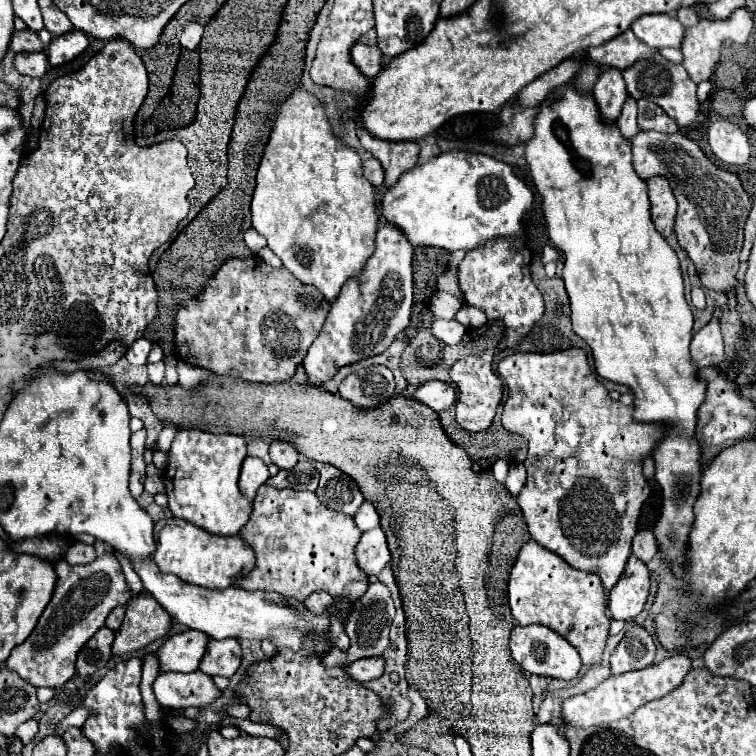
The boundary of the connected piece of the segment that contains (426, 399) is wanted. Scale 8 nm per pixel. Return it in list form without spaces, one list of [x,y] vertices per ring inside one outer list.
[[[426,381],[426,383],[422,383],[412,393],[412,399],[416,399],[418,403],[428,405],[434,411],[444,411],[456,401],[452,385],[448,385],[444,381]]]

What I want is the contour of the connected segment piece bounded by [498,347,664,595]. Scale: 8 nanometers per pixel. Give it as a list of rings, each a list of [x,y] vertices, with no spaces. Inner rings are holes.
[[[570,347],[566,351],[554,351],[554,353],[512,353],[512,355],[504,357],[498,363],[498,375],[504,381],[504,385],[508,385],[506,387],[508,389],[508,397],[506,397],[504,411],[502,411],[502,425],[504,425],[504,429],[508,429],[508,431],[512,431],[516,435],[524,435],[526,441],[528,441],[528,457],[524,461],[526,471],[528,471],[528,479],[526,479],[524,489],[516,497],[516,501],[518,501],[518,505],[522,509],[524,521],[528,525],[528,533],[536,543],[540,543],[542,547],[546,547],[552,553],[560,555],[574,569],[596,573],[600,577],[600,581],[602,581],[602,587],[604,587],[606,595],[608,595],[608,591],[620,579],[620,575],[624,571],[624,565],[626,565],[626,561],[628,561],[628,557],[632,553],[630,547],[632,547],[632,537],[638,531],[638,517],[640,517],[644,501],[650,495],[650,485],[648,485],[646,477],[642,475],[642,459],[652,453],[652,449],[656,447],[656,443],[660,441],[660,437],[664,433],[664,427],[662,425],[638,423],[638,421],[632,419],[632,405],[626,407],[626,405],[620,405],[618,401],[612,401],[608,397],[606,387],[596,381],[596,375],[588,365],[584,349],[578,349],[578,347]]]

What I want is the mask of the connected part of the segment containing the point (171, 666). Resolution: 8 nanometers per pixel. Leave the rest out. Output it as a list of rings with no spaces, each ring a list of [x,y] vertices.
[[[188,629],[182,633],[174,633],[154,653],[160,671],[180,671],[180,673],[196,671],[204,655],[206,641],[208,637],[200,631]]]

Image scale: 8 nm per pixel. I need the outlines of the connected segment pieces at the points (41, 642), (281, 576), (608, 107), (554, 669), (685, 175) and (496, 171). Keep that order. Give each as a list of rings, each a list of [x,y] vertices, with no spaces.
[[[104,553],[88,565],[68,565],[62,559],[54,565],[54,569],[58,581],[50,603],[46,605],[30,637],[14,647],[10,657],[6,659],[8,669],[16,671],[24,681],[32,683],[34,687],[60,687],[70,681],[76,673],[74,663],[82,645],[100,627],[104,627],[104,621],[114,607],[126,605],[132,597],[120,561],[114,553]]]
[[[262,485],[254,499],[252,515],[248,525],[240,529],[240,537],[256,551],[256,569],[248,575],[238,579],[236,587],[246,591],[276,591],[286,597],[294,597],[296,601],[306,601],[306,597],[314,591],[326,591],[334,599],[344,601],[358,601],[364,591],[368,589],[368,575],[356,565],[354,547],[360,539],[362,531],[356,527],[354,519],[328,509],[320,503],[318,495],[312,491],[294,491],[294,489],[276,489],[272,485]]]
[[[604,69],[592,95],[596,99],[598,113],[602,113],[602,121],[608,125],[616,123],[620,117],[620,109],[628,97],[620,69]]]
[[[516,625],[510,635],[510,651],[512,651],[514,661],[524,671],[544,675],[544,677],[568,681],[568,679],[574,679],[582,667],[582,659],[580,659],[578,651],[564,637],[558,637],[556,631],[552,631],[550,627],[544,627],[544,625],[526,625],[526,627]]]
[[[640,131],[632,139],[632,165],[640,179],[664,175],[670,181],[678,211],[674,217],[674,233],[678,245],[692,259],[698,277],[706,289],[726,295],[738,289],[738,255],[744,241],[744,223],[750,213],[750,197],[740,179],[716,167],[700,149],[700,145],[680,131],[674,135],[658,131]]]
[[[458,149],[440,153],[432,161],[402,173],[394,187],[388,187],[380,193],[378,203],[380,217],[386,223],[396,225],[396,229],[400,229],[414,247],[428,245],[442,247],[446,251],[470,251],[492,237],[518,235],[522,231],[522,215],[532,207],[532,191],[522,179],[514,175],[510,165],[482,153],[468,153]]]

